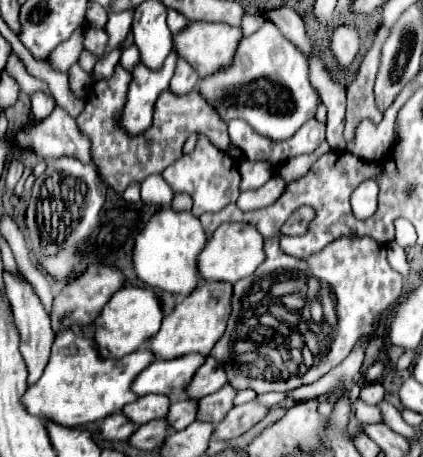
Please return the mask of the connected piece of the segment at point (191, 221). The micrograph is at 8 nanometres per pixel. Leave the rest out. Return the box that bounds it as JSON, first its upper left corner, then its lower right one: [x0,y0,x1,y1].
[134,208,208,296]

